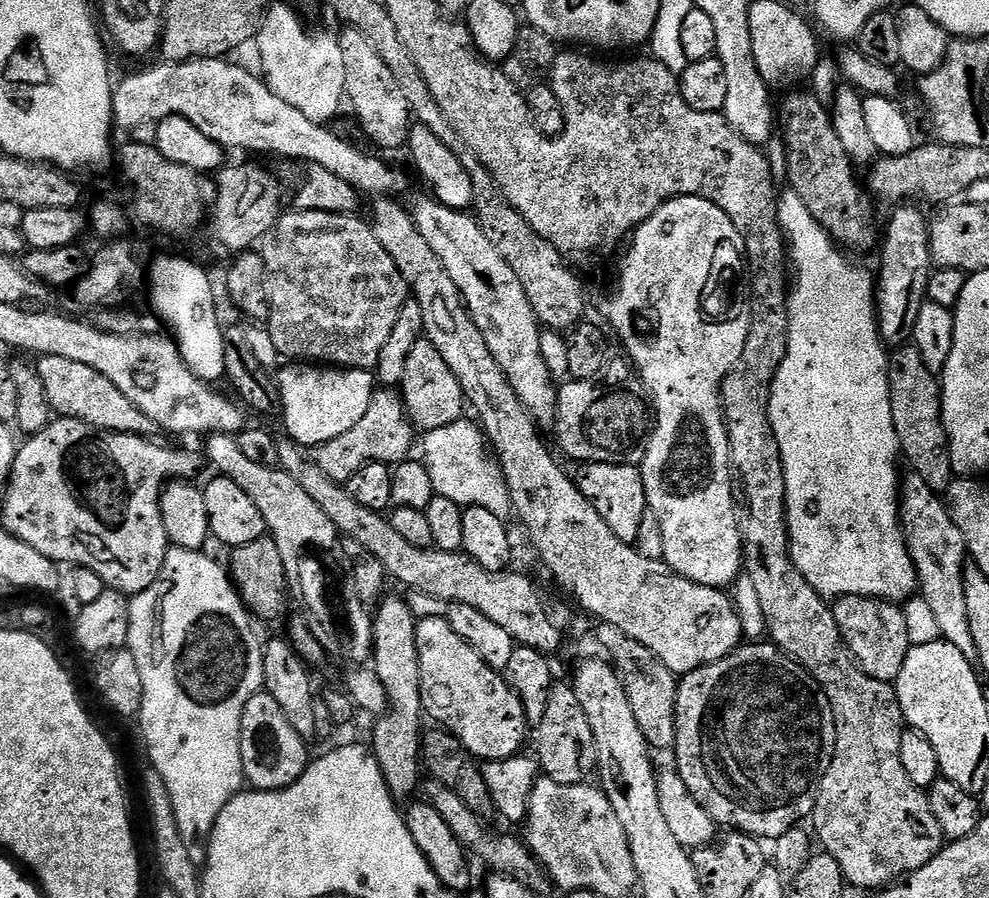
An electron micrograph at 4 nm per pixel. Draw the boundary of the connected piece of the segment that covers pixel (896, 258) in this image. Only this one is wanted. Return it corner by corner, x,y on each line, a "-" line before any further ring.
900,206
888,220
888,229
882,232
880,276
875,277
876,325
880,338
888,346
900,346
911,337
918,322
918,310
926,303
928,279
933,274
930,250
929,217
923,216
916,206

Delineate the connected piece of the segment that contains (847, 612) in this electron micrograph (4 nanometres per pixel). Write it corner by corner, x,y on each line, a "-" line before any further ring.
841,596
831,605
834,622
838,622
838,630
844,639
844,646
854,657
857,664
870,678
878,678
882,682
892,684
902,670
902,662
906,662
908,649
913,647
914,639
908,633
908,620
899,603
891,600
876,600
873,596

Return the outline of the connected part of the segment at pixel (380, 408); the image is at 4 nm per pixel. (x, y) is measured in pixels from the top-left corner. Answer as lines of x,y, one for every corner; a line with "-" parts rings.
381,387
373,391
370,406
366,406
366,414
362,414
362,422
350,426
346,434
338,434
338,438
330,442
315,445
311,449
310,458
331,480
346,482
367,464
395,466
409,459
413,455
412,432
414,425
404,409
404,397
399,391

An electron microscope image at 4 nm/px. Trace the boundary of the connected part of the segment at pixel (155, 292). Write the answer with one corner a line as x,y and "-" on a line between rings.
180,256
158,257
152,264
152,308
151,311
173,332
169,333
174,337
188,369
209,386
215,385
215,380
223,381
226,370
225,325
220,324
220,312
216,309
216,292
212,289
211,278
192,260
183,260

